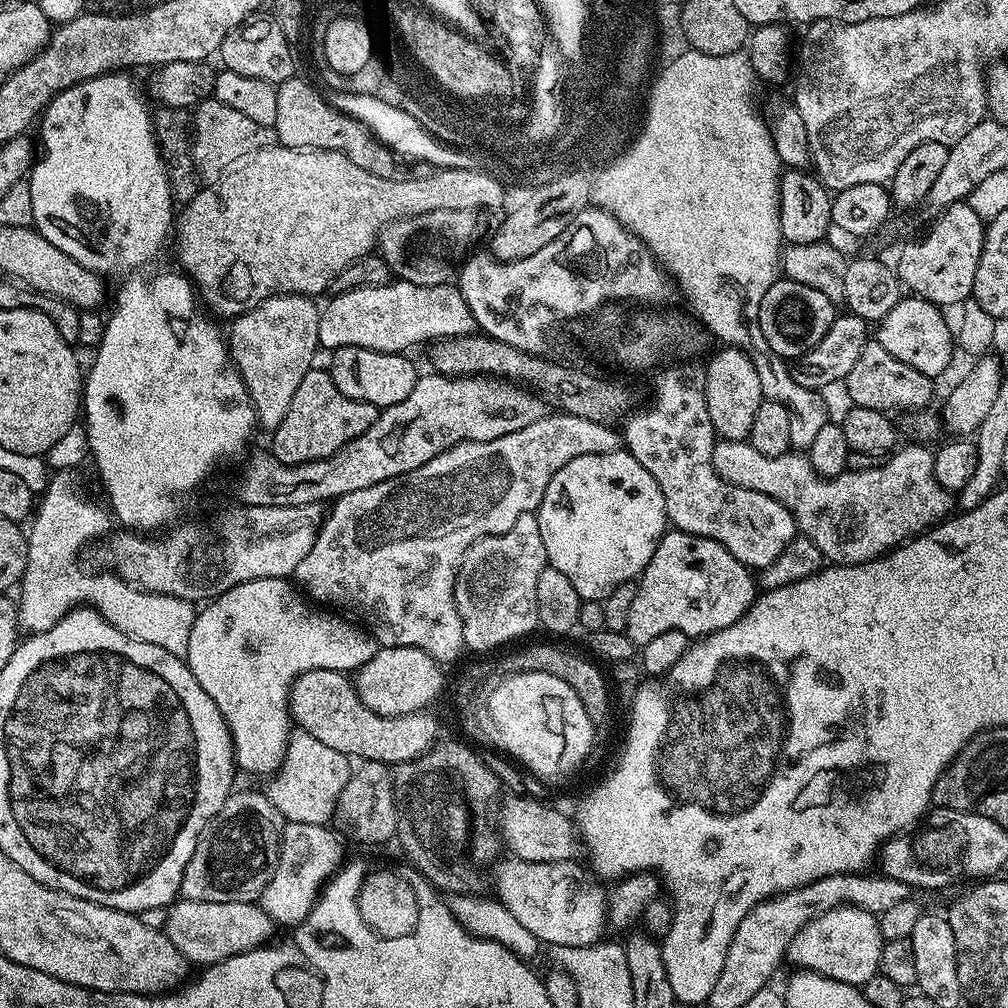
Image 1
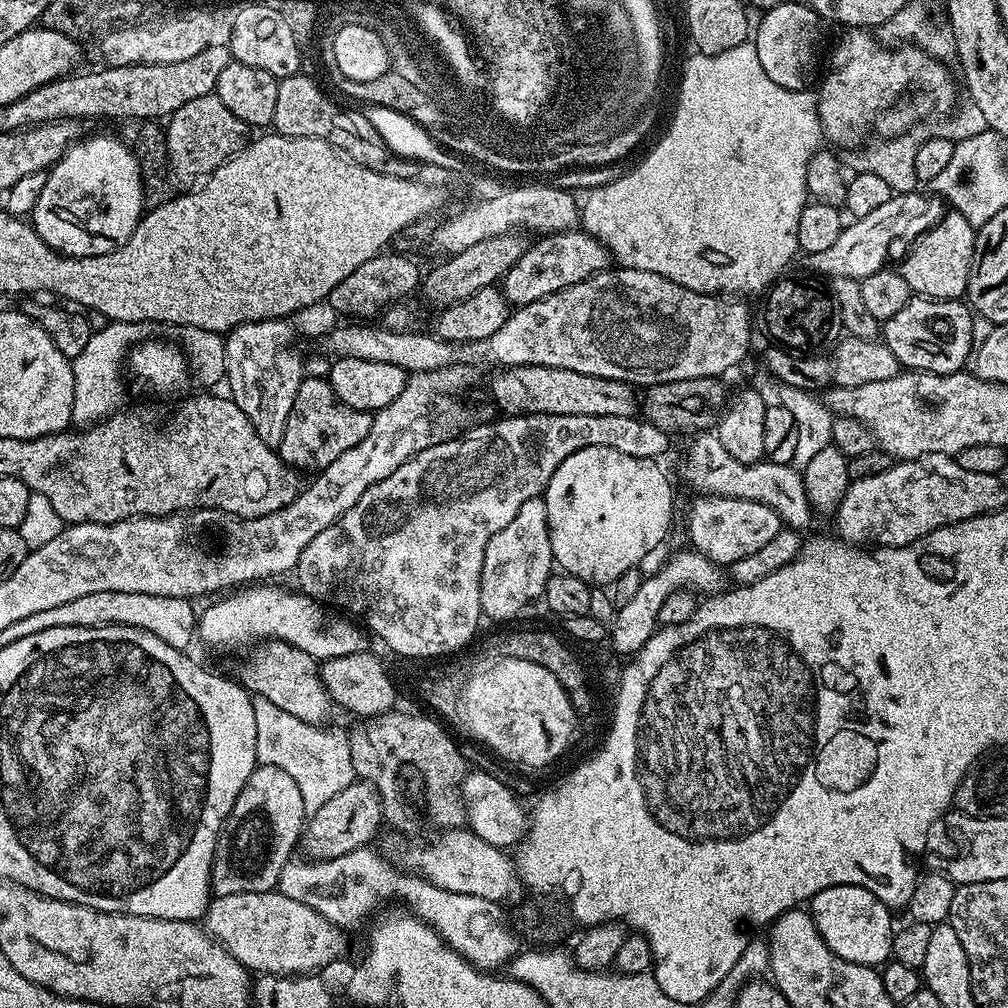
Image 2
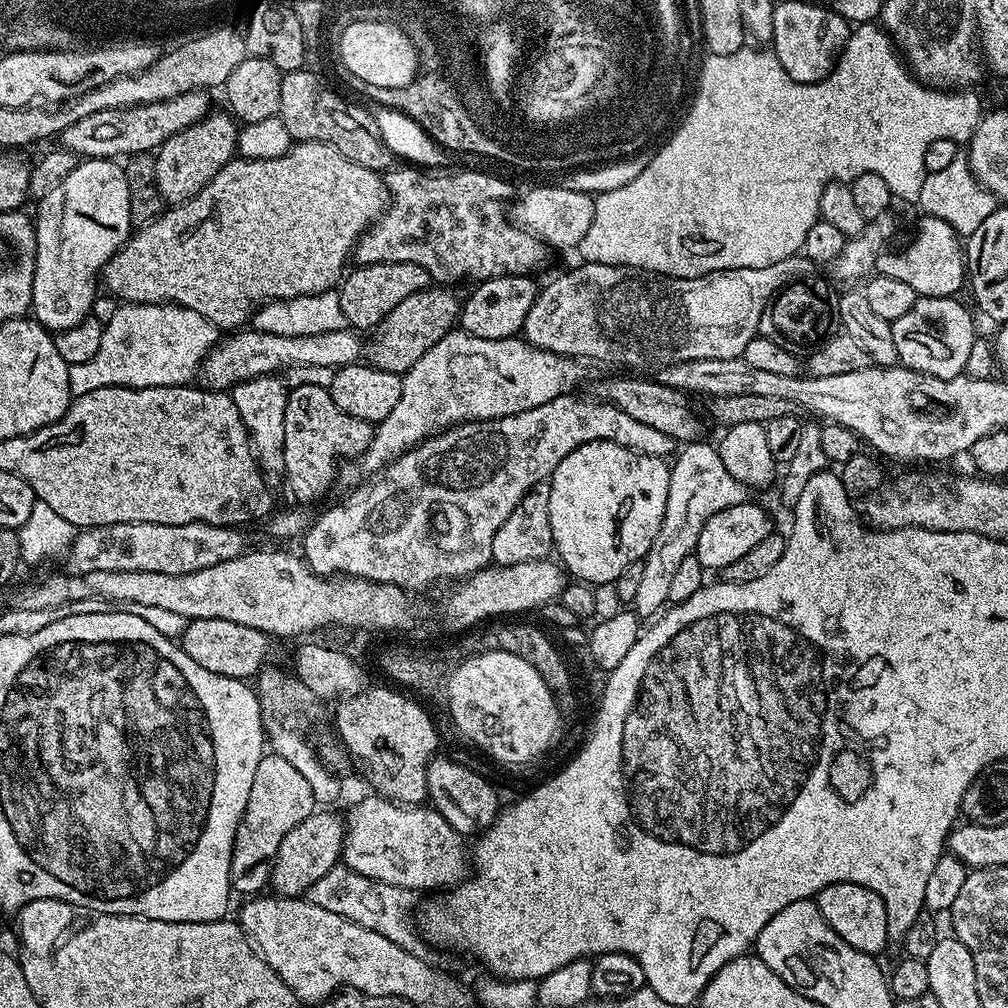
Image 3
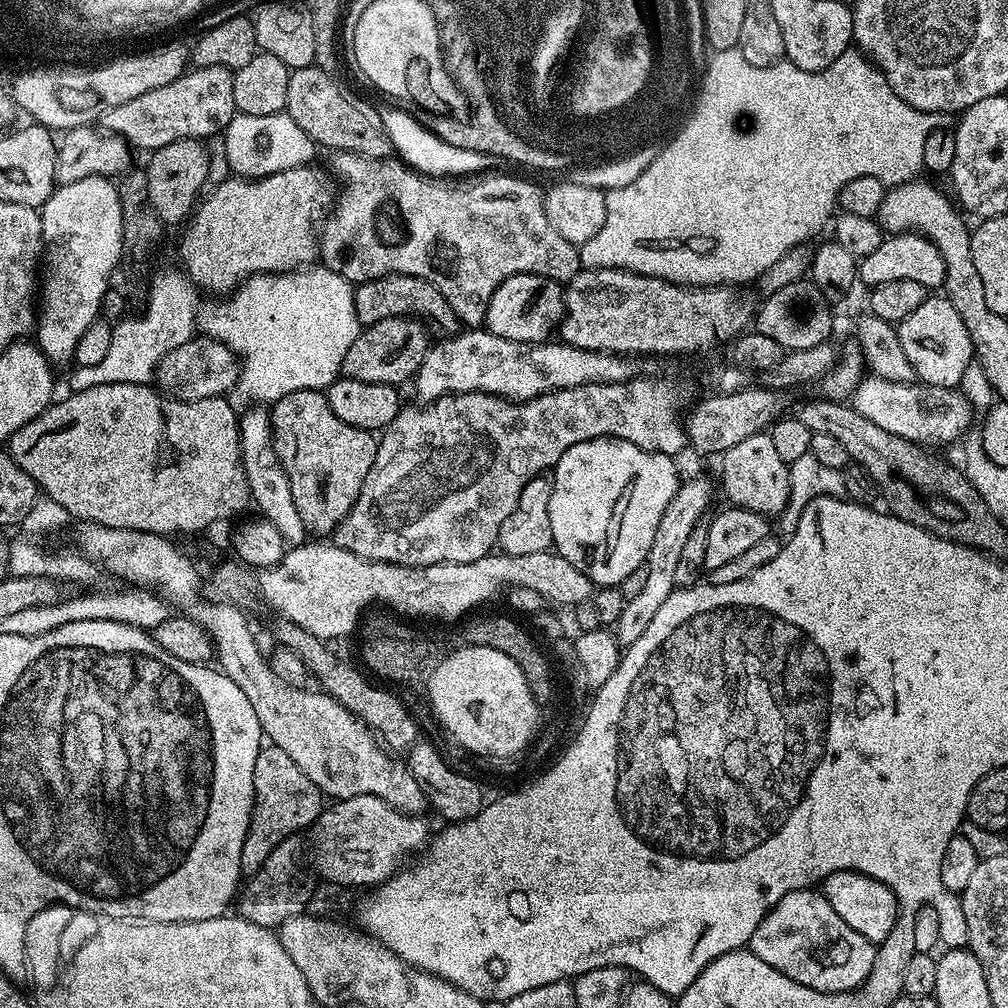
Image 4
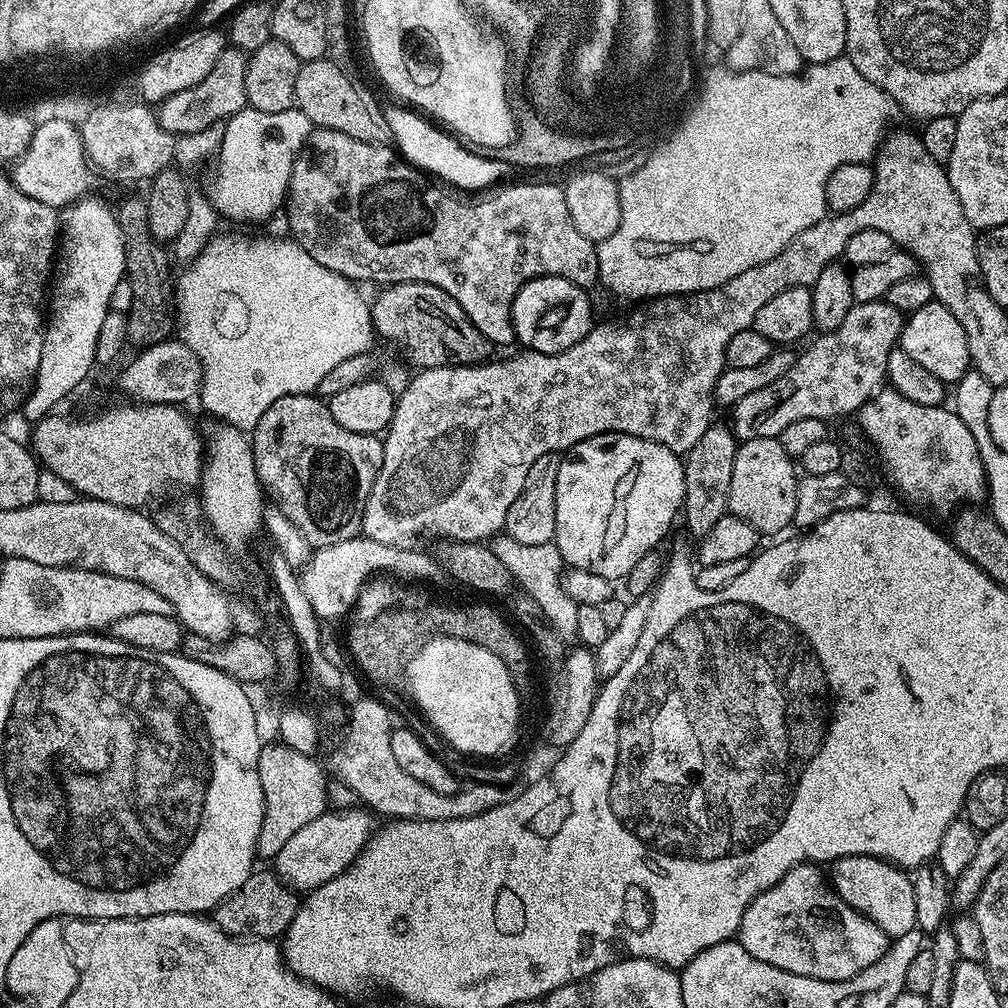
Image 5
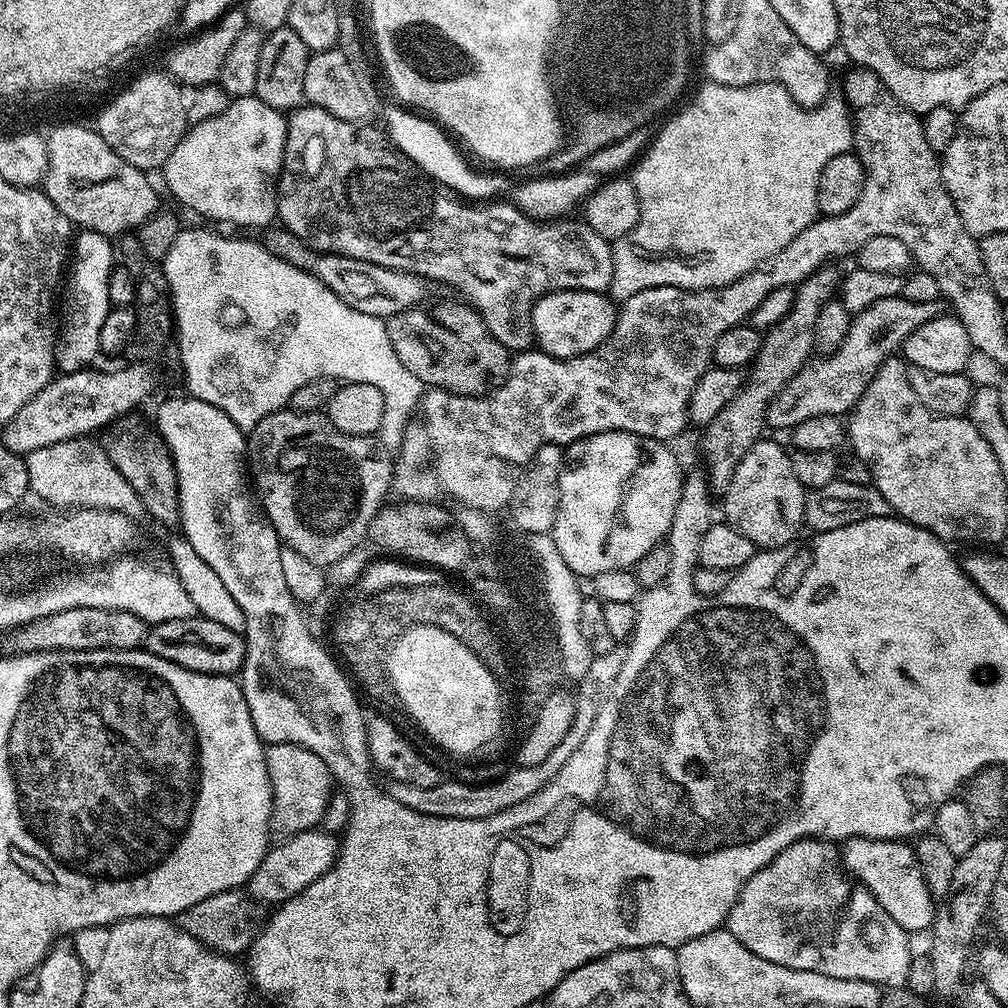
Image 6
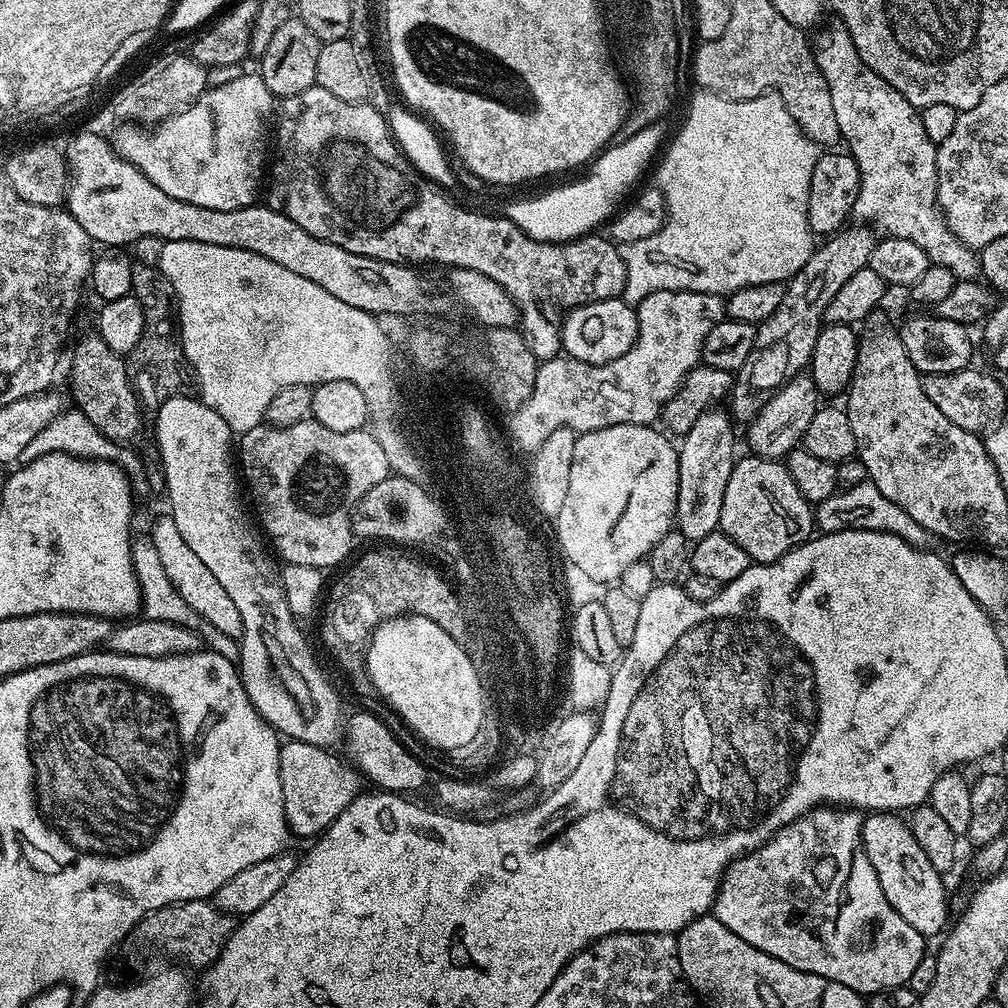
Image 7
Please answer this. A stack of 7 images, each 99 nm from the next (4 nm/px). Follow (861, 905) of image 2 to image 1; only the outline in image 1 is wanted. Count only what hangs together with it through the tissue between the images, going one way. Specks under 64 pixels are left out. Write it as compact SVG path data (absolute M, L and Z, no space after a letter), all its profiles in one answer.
M839 903L817 912L806 926L800 928L794 942L790 942L787 959L836 980L863 986L870 977L880 972L885 943L877 913L868 912L857 904Z

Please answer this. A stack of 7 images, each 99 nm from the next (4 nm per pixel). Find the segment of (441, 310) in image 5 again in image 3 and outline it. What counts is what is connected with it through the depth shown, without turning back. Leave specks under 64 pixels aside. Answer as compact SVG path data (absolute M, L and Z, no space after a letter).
M378 262L353 269L338 284L344 323L352 330L375 329L382 318L386 318L386 314L390 314L390 310L402 302L402 298L410 298L410 294L429 287L430 284L428 272L422 270L422 266L414 266L414 262Z

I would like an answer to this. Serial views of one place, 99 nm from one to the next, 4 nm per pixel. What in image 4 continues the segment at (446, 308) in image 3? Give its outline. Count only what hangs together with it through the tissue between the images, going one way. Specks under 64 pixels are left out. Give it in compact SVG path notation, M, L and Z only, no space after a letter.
M391 316L377 324L369 324L354 338L350 350L340 367L341 373L349 380L378 382L401 386L415 377L422 366L430 347L429 329L411 316Z

